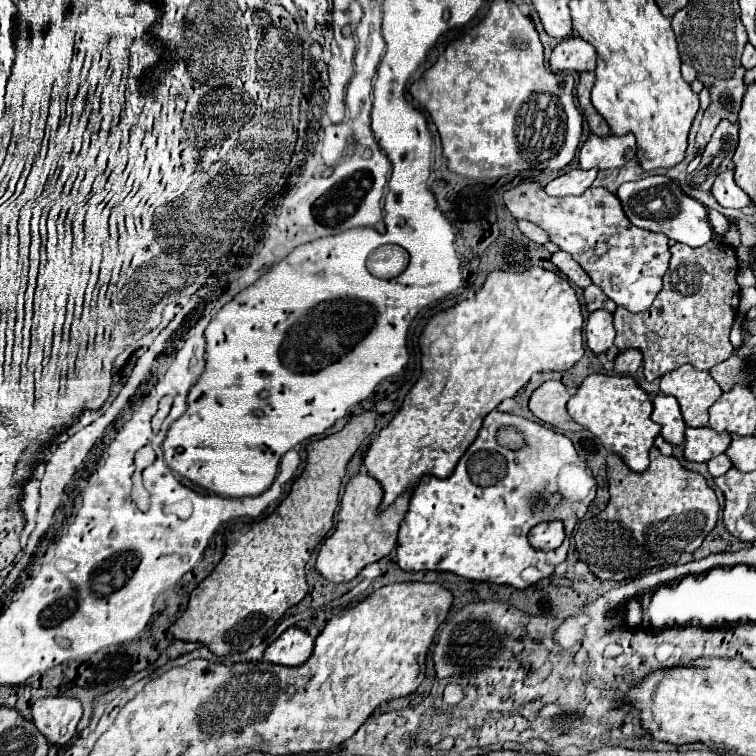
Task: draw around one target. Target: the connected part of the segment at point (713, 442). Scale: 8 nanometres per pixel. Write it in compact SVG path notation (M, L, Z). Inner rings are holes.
M699 427L699 429L685 429L685 459L707 463L709 459L721 455L731 445L731 435L727 433L715 433L711 427Z

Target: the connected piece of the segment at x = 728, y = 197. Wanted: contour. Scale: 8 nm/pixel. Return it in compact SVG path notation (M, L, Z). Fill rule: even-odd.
M733 171L719 173L713 187L711 187L711 193L721 207L741 209L741 207L751 205L751 199L747 197L747 193L741 187L737 187L737 183L733 179Z

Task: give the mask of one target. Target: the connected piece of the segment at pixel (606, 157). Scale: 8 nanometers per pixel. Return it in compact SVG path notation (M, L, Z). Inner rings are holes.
M589 135L589 139L583 143L579 151L579 167L581 169L615 169L623 167L627 161L635 159L637 143L635 135L623 135L623 137L597 137Z

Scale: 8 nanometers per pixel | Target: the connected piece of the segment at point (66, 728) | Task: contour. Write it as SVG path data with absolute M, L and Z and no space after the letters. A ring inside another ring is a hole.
M43 697L33 703L33 723L53 745L67 745L83 715L81 703L73 697Z

